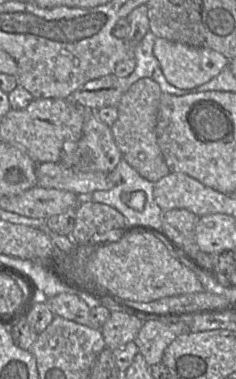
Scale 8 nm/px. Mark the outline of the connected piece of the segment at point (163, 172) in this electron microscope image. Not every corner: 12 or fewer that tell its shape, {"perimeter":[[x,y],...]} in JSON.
{"perimeter":[[153,78],[122,95],[111,131],[122,157],[155,183],[170,173],[157,143]]}

